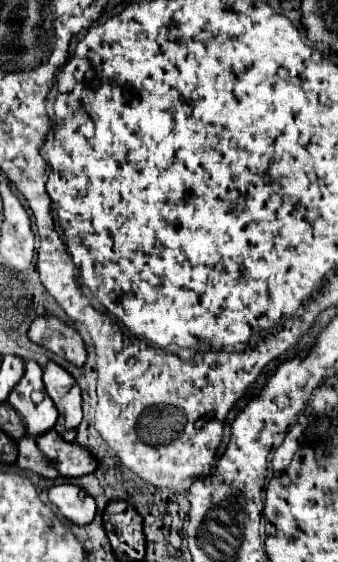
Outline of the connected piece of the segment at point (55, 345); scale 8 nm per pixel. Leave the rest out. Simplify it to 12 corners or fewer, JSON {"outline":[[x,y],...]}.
{"outline":[[37,317],[29,339],[77,367],[87,361],[79,333]]}

